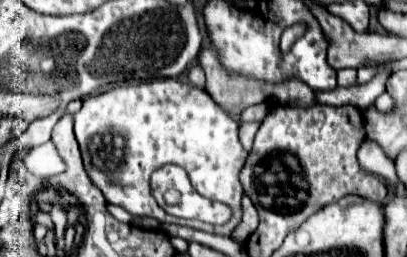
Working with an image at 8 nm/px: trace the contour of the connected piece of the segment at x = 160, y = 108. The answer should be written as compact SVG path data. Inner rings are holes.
M157 79L139 85L123 85L105 93L85 97L83 107L73 115L75 137L81 147L85 171L93 183L103 191L107 203L119 205L131 215L153 217L159 223L181 223L199 231L231 237L241 223L243 187L239 181L247 151L241 147L237 131L239 123L219 109L205 89L197 89L177 79ZM113 137L123 139L123 149L115 153ZM175 163L189 175L191 185L207 199L223 201L233 209L225 231L199 221L185 221L169 217L151 195L149 177L159 167Z

